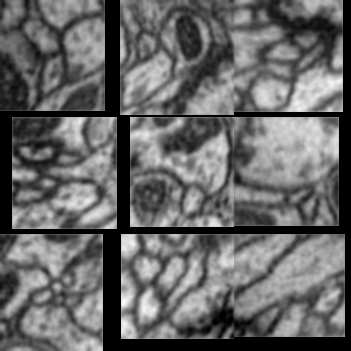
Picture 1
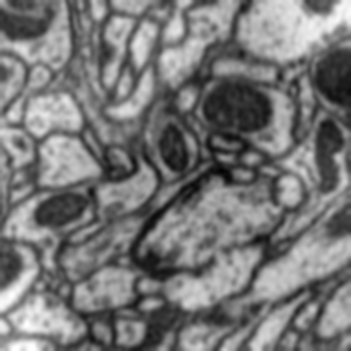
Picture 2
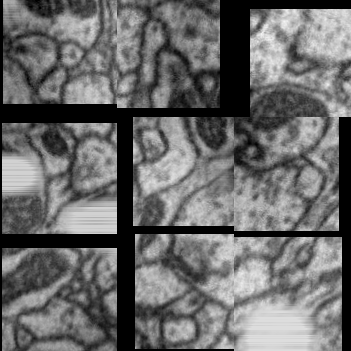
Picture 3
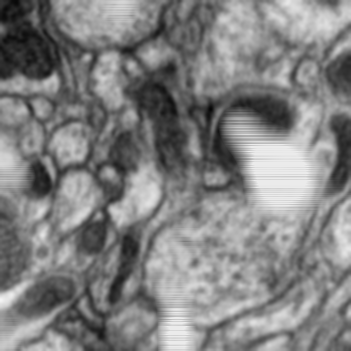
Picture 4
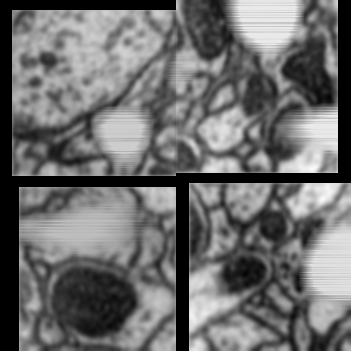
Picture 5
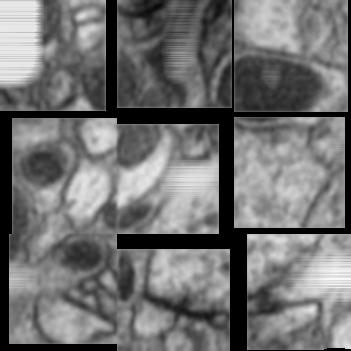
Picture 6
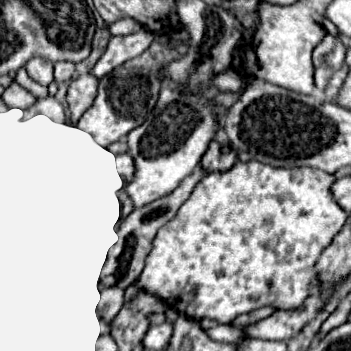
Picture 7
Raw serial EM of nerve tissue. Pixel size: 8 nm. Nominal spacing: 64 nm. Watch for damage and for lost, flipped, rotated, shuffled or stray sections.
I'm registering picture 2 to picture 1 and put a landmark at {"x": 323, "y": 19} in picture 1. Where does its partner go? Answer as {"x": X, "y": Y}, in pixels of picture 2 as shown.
{"x": 178, "y": 254}

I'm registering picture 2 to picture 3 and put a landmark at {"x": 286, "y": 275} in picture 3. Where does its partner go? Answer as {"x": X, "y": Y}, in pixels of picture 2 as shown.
{"x": 271, "y": 274}

